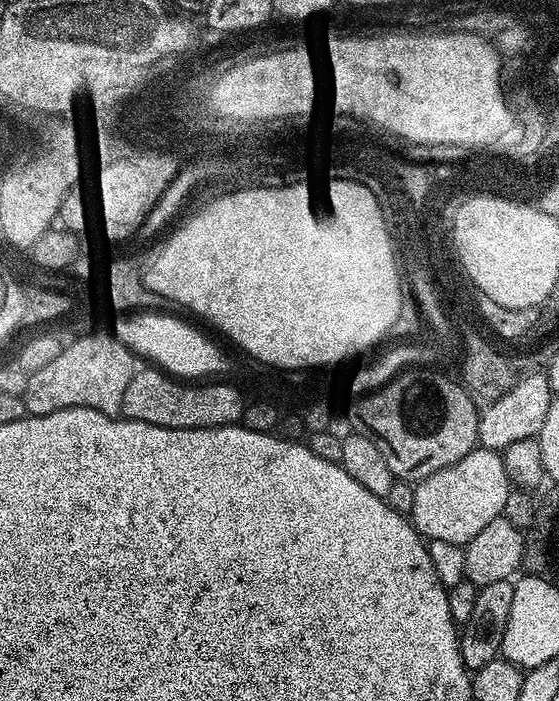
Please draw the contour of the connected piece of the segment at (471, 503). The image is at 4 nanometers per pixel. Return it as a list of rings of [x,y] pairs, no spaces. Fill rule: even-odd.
[[[477,446],[458,462],[430,474],[415,485],[414,506],[410,519],[416,531],[428,540],[441,540],[467,546],[474,538],[474,534],[478,534],[478,530],[483,530],[488,523],[494,522],[496,516],[503,513],[509,491],[510,481],[504,469],[503,455],[491,448]]]

